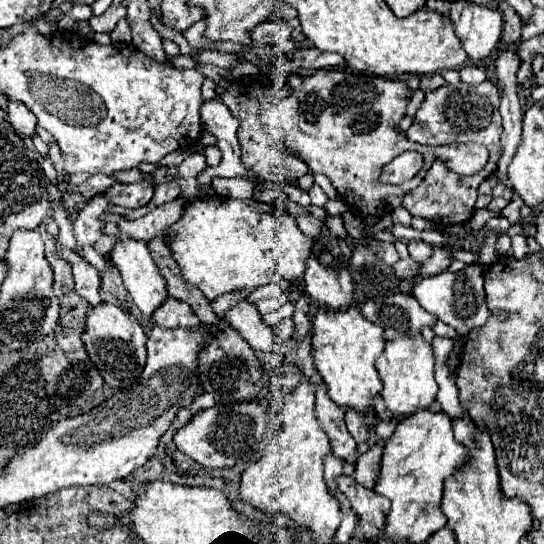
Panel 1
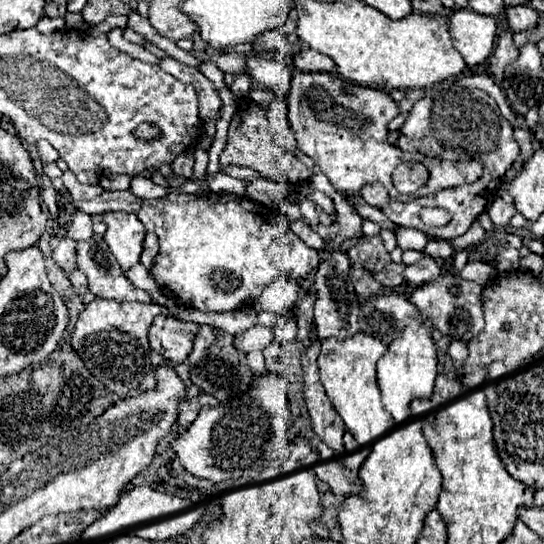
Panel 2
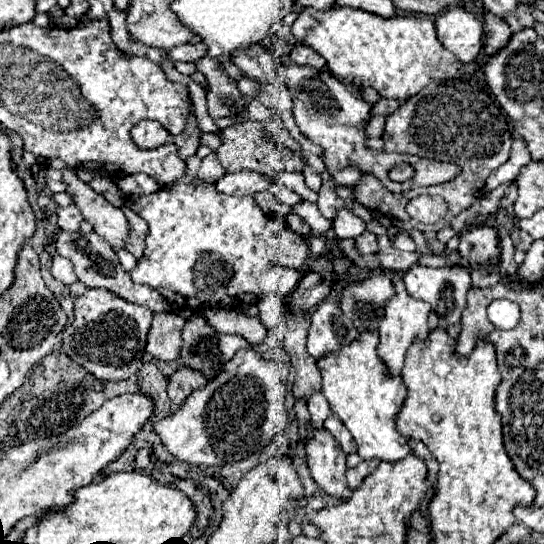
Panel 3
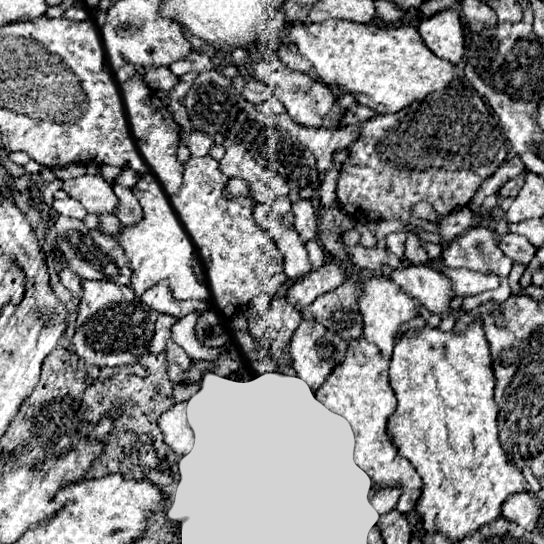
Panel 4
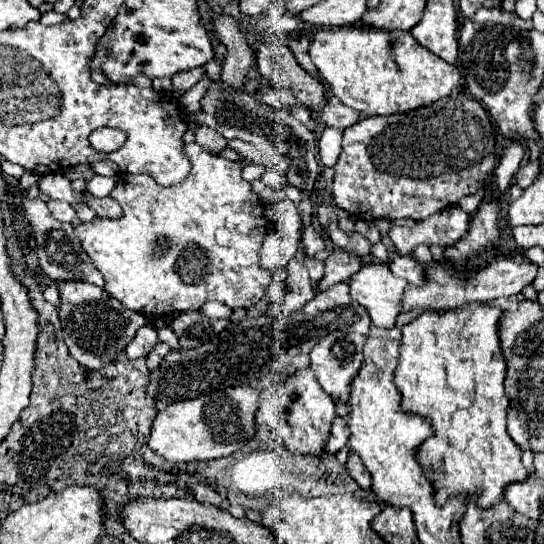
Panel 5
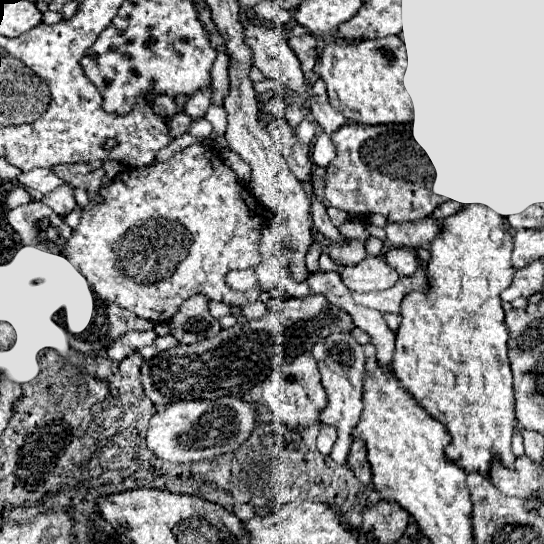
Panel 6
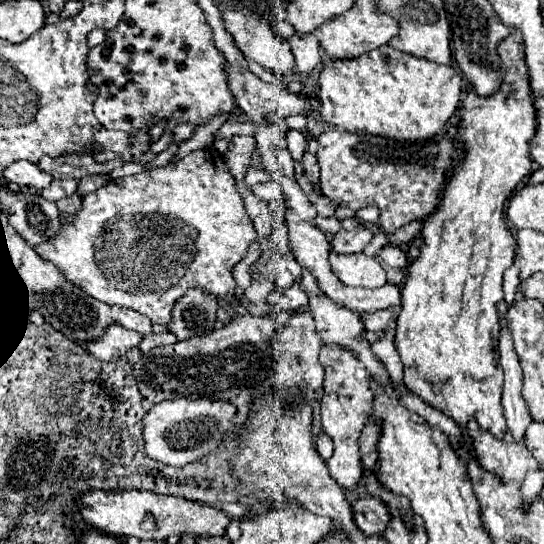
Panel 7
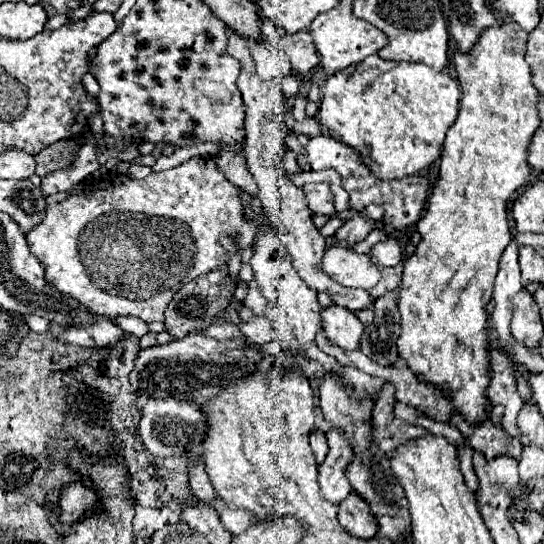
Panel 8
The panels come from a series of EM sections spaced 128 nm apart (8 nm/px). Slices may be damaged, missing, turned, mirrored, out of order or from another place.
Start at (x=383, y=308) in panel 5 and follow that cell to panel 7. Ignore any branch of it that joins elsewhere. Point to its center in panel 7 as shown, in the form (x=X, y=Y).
(x=354, y=270)

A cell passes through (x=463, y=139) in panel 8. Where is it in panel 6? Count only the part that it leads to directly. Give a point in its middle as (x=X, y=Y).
(x=451, y=353)

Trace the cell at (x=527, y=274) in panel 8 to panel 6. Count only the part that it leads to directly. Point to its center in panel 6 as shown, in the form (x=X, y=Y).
(x=529, y=245)

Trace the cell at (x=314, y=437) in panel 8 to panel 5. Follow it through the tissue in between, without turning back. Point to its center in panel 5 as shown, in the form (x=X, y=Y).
(x=339, y=433)

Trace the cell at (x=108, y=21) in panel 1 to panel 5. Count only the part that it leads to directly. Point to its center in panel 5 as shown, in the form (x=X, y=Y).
(x=67, y=0)

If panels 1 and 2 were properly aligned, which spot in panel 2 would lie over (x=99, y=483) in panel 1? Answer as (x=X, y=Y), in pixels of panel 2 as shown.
(x=106, y=498)

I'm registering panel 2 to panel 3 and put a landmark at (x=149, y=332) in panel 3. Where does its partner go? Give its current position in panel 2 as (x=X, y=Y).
(x=152, y=339)

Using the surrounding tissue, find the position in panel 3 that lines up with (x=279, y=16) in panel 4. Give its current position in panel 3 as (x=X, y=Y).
(x=287, y=12)

